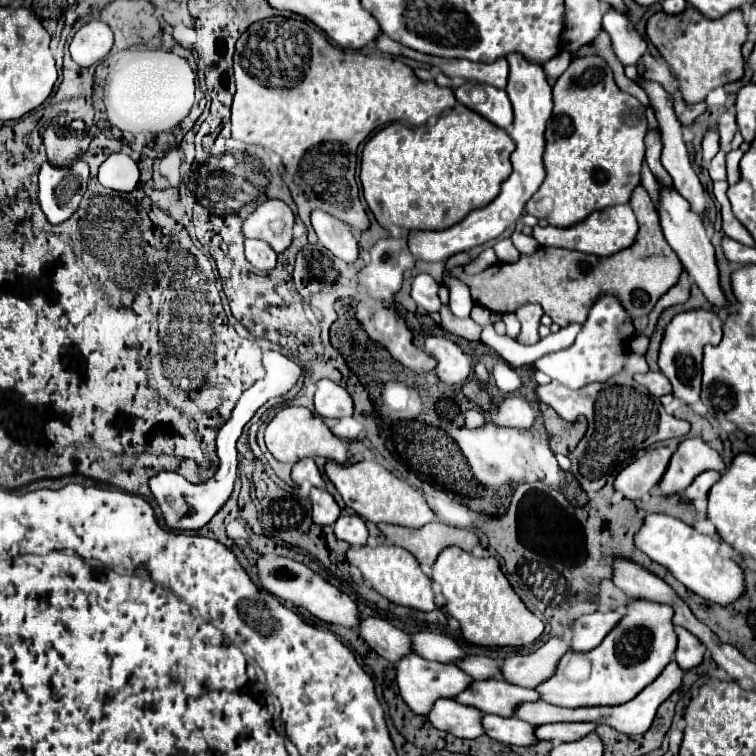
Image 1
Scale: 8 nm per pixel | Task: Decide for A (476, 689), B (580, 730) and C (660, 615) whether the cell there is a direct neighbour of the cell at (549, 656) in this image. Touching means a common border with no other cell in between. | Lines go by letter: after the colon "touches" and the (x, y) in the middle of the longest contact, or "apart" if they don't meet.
A: touches (518, 685)
B: apart
C: touches (555, 669)

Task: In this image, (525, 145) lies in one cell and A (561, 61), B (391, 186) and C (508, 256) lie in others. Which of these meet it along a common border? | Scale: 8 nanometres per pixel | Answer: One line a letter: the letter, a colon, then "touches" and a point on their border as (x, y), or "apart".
A: touches (544, 71)
B: touches (486, 204)
C: touches (499, 237)

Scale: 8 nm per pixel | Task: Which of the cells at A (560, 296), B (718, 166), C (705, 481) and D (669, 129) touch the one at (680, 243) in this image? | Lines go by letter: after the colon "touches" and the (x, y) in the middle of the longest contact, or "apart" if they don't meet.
A: touches (667, 241)
B: apart
C: apart
D: touches (687, 202)

